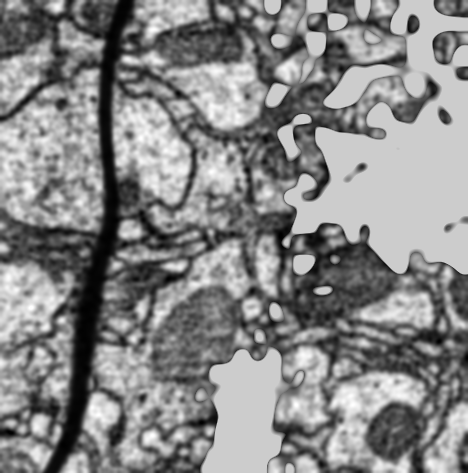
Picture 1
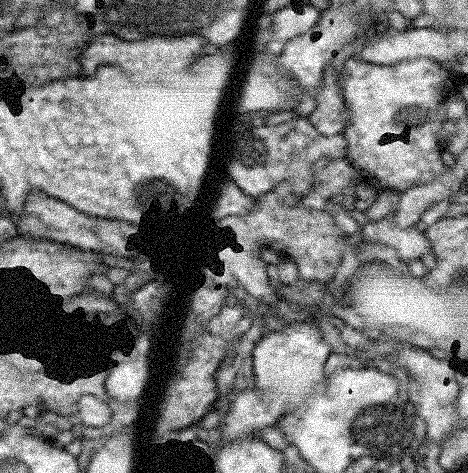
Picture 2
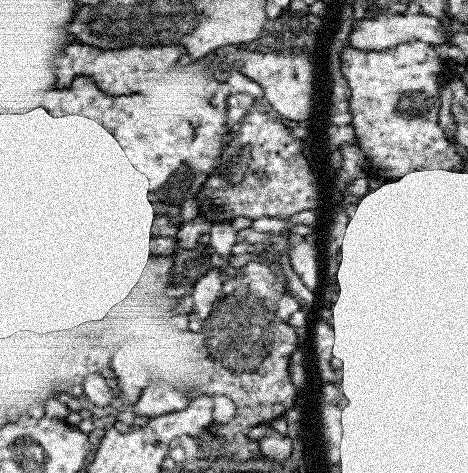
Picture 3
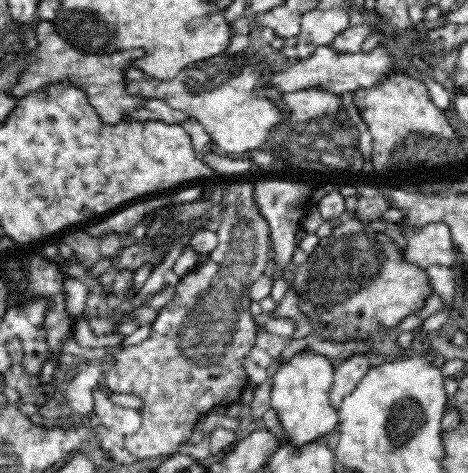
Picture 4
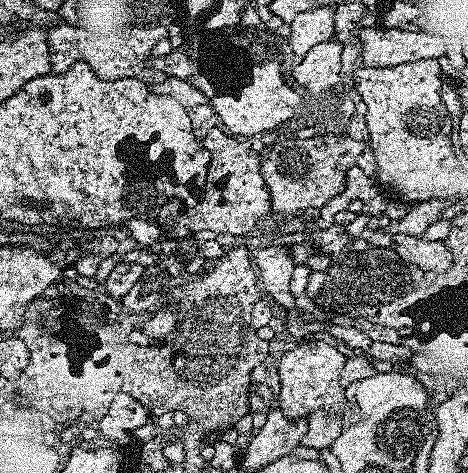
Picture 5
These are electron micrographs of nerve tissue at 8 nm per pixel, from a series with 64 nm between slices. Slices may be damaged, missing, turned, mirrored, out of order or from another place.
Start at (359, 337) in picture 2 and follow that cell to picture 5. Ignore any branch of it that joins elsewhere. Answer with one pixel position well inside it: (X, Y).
(350, 336)

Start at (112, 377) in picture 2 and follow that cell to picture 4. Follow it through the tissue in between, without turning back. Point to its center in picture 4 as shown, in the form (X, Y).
(80, 392)

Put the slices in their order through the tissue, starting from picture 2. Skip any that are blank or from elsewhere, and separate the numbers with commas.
2, 3, 5, 1, 4

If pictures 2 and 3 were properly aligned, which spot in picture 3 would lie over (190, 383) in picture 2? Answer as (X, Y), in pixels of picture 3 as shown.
(267, 379)

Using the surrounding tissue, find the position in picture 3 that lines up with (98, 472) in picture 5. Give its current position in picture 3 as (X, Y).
(133, 458)

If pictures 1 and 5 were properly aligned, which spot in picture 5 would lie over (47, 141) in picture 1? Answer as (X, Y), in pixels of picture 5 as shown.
(33, 138)

